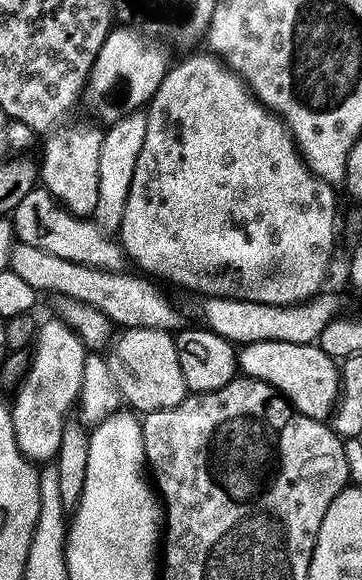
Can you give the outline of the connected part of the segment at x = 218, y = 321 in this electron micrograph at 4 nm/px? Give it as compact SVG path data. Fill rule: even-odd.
M322 290L302 304L268 304L240 300L234 296L206 297L201 303L204 325L215 334L227 338L234 346L251 342L295 342L311 344L317 342L327 324L340 317L341 300L333 292Z

